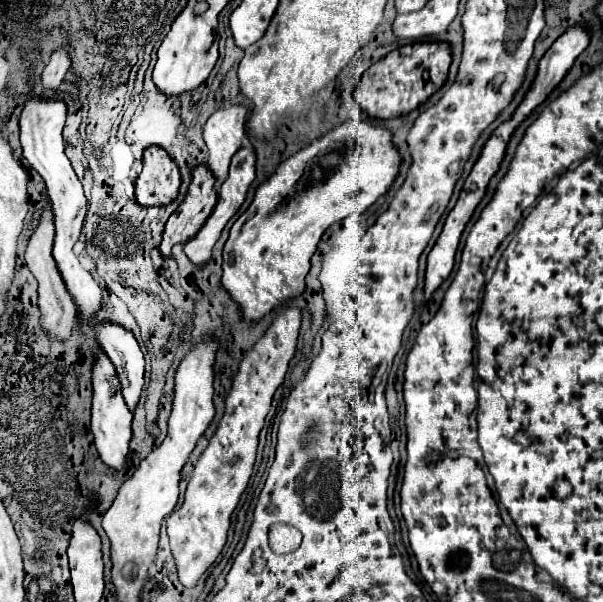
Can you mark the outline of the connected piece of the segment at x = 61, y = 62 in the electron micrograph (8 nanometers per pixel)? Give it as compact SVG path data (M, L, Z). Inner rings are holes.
M58 48L52 54L50 62L46 64L46 68L42 72L42 86L46 90L58 90L58 86L62 84L68 68L70 68L70 58L68 58L68 54L62 48Z

